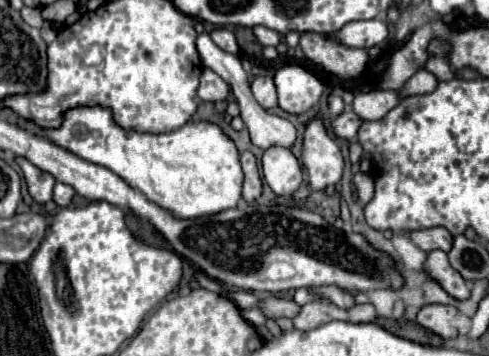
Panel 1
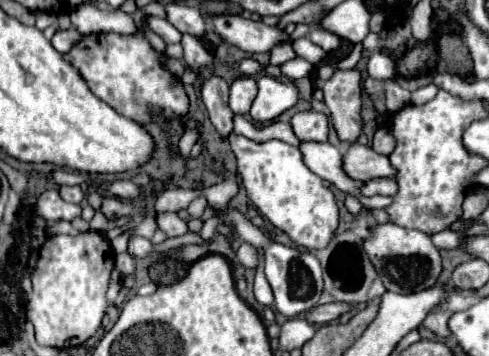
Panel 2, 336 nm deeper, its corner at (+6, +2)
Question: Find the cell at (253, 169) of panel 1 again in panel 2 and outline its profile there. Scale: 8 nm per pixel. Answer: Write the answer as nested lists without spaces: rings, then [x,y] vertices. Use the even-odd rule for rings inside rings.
[[[218,75],[204,79],[202,101],[208,109],[212,125],[216,127],[220,137],[226,139],[232,133],[232,117],[234,117],[234,113],[228,105],[228,85],[226,85],[226,81],[220,79]]]

